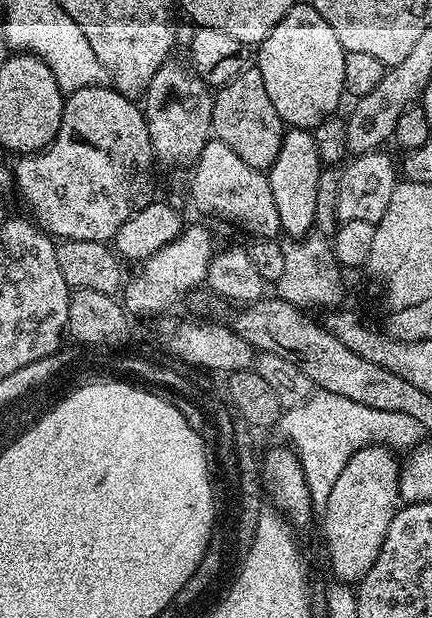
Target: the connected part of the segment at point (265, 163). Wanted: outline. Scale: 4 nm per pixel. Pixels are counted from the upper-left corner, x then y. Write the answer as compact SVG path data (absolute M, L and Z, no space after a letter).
M256 67L245 69L231 83L220 86L213 98L212 136L222 141L239 155L248 167L267 171L279 155L281 140L285 137L286 124L279 119L279 111L267 96L263 75Z

